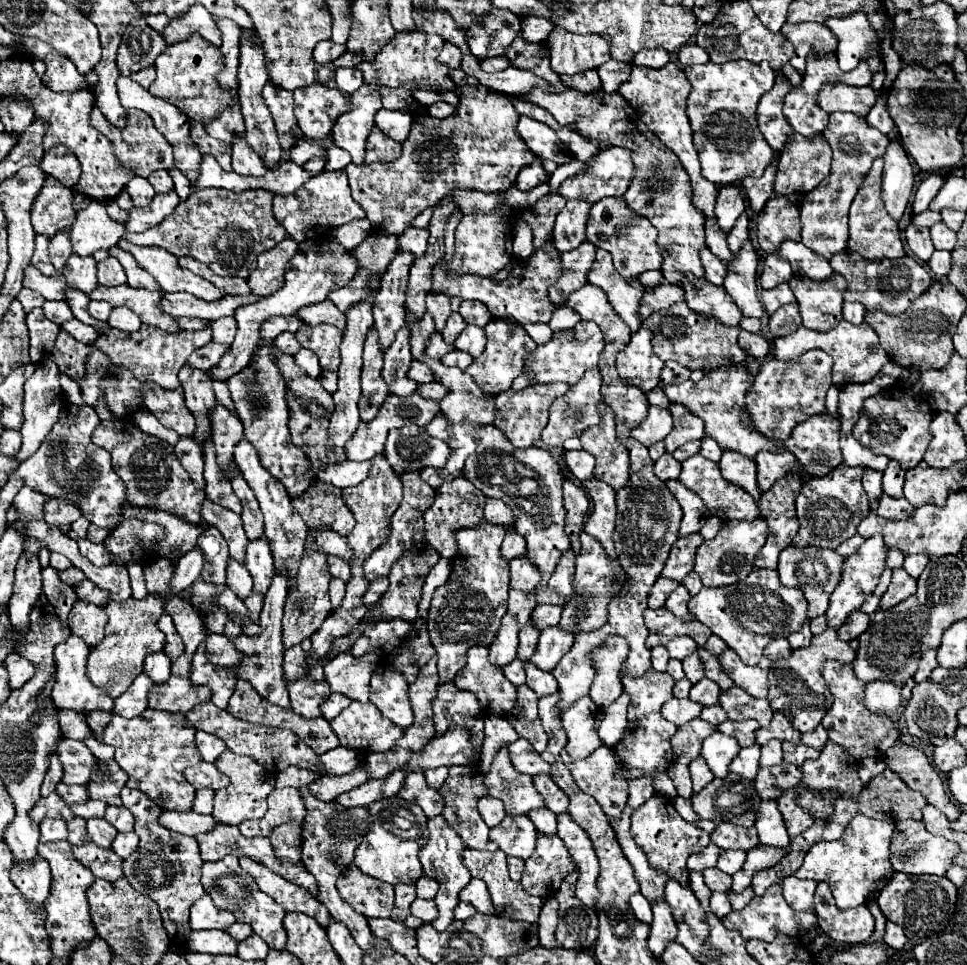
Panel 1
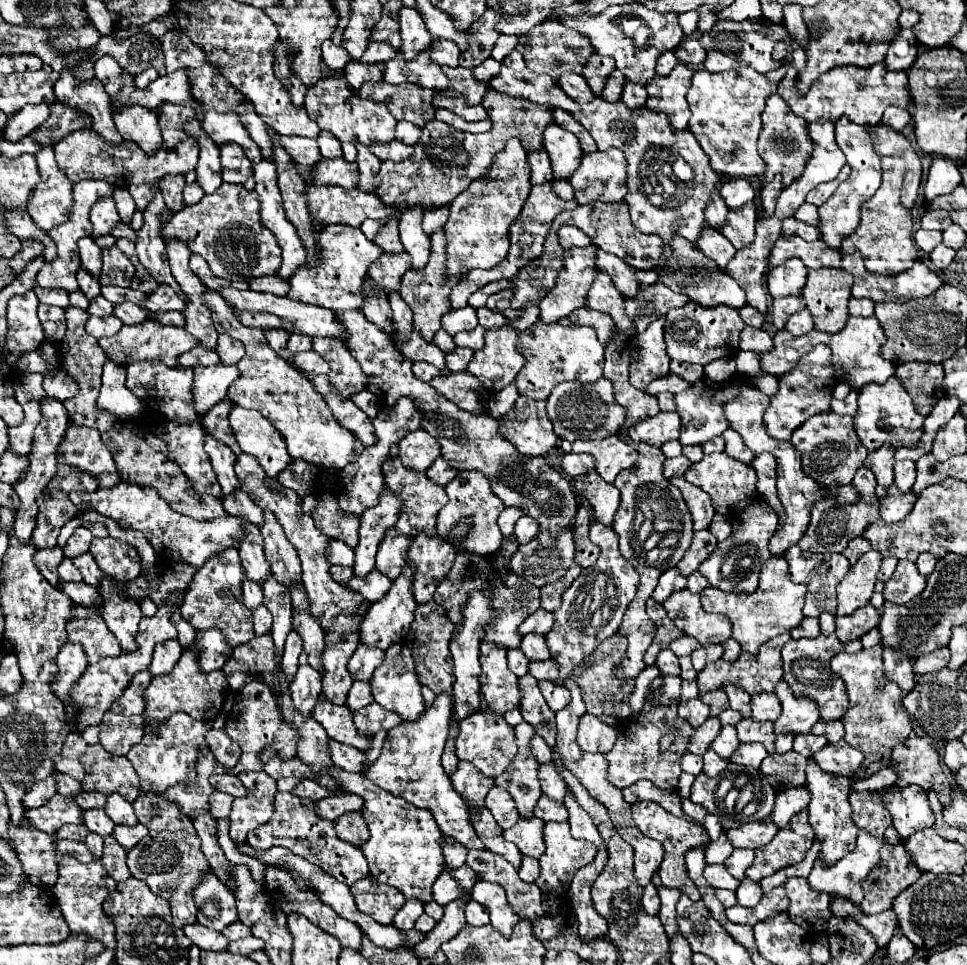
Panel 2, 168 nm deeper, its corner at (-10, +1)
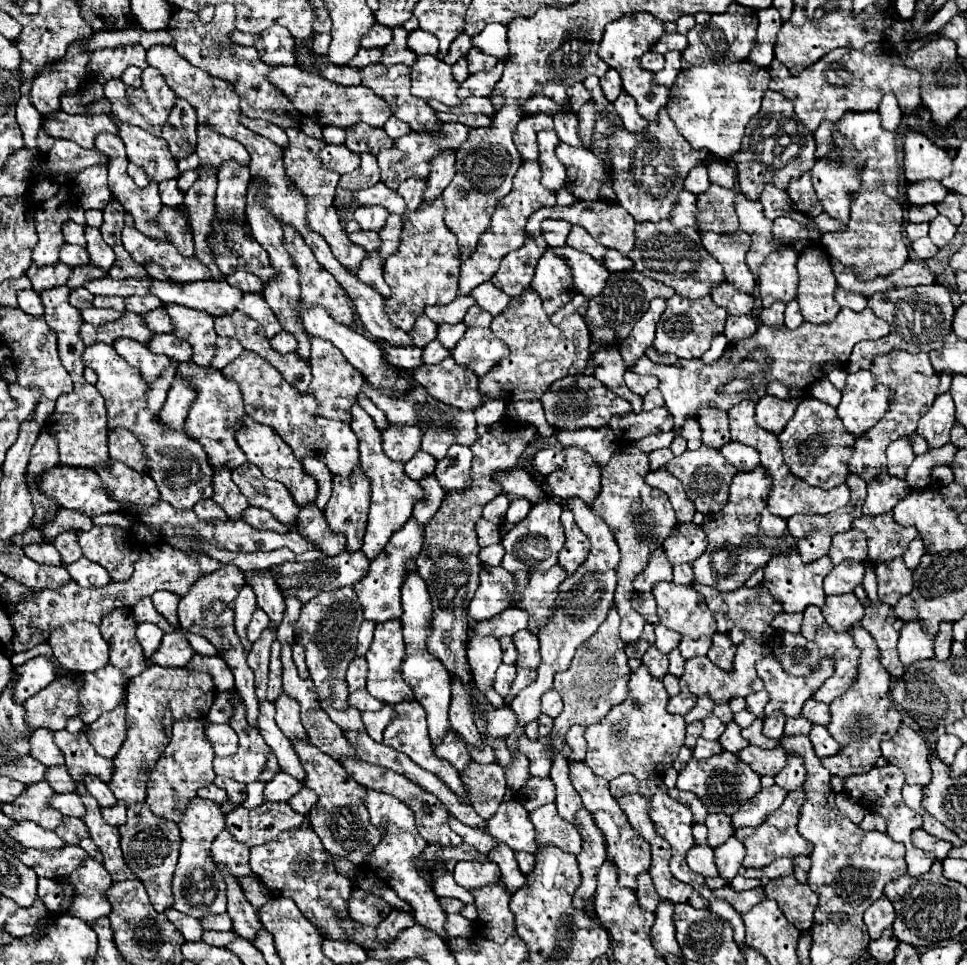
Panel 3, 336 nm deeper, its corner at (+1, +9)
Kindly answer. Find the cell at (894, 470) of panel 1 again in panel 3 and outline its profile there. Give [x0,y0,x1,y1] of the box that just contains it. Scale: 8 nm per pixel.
[887,438,915,478]

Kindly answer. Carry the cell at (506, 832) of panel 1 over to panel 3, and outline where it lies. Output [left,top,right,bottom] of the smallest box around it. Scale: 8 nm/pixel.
[487,800,537,852]

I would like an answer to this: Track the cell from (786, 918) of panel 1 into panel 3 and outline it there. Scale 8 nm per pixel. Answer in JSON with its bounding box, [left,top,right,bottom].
[713,886,765,914]

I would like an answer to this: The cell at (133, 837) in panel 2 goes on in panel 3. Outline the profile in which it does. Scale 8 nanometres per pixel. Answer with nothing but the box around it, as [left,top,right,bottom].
[101,804,125,826]

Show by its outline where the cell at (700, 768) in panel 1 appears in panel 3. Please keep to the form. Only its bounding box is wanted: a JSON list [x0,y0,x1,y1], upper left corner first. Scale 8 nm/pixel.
[693,738,723,760]

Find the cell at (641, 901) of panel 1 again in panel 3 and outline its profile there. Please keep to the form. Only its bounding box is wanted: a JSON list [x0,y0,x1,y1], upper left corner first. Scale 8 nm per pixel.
[637,872,659,912]

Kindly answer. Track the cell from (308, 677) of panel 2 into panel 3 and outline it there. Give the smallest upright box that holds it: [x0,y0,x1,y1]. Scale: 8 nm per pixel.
[275,694,305,738]

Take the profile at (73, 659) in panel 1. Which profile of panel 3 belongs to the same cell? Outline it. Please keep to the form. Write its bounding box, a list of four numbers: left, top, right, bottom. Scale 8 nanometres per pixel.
[13,656,57,704]

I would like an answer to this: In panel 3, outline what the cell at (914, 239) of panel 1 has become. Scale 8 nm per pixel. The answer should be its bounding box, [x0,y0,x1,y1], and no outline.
[905,222,929,242]

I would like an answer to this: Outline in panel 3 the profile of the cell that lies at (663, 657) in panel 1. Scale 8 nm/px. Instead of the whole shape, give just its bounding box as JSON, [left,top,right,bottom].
[643,646,669,678]

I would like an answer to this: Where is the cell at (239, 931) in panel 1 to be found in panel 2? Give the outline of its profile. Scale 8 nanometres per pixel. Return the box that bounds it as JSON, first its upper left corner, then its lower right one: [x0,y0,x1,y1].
[222,922,252,940]

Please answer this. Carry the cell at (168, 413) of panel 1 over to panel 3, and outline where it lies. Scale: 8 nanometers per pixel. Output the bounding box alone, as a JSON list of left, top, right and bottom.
[115,340,173,384]

